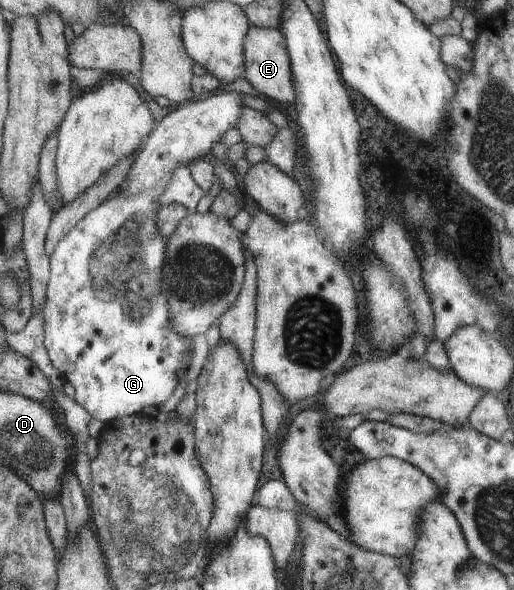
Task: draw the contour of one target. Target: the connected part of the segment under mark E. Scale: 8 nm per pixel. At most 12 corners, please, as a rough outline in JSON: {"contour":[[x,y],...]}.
{"contour":[[250,26],[244,74],[258,94],[293,104],[292,62],[278,29]]}

